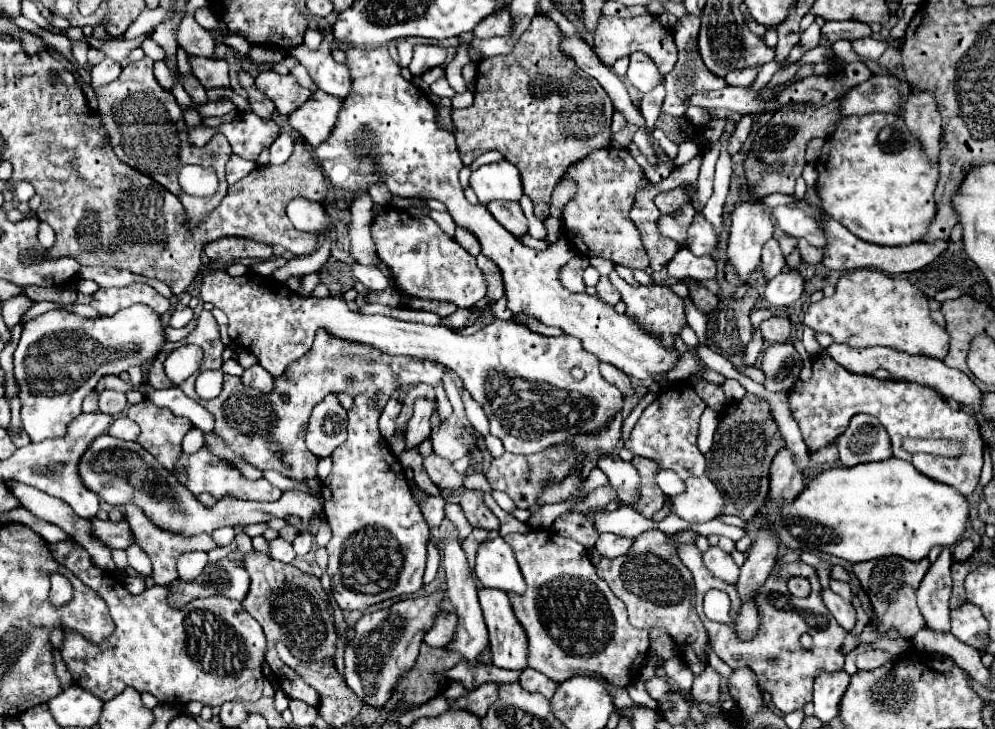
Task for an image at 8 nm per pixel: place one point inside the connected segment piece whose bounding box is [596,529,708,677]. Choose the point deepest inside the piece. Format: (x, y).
(656, 588)

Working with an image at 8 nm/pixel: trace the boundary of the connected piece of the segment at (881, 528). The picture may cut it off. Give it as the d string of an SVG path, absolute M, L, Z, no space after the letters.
M890 457L888 461L862 463L854 467L832 467L816 477L802 489L802 493L784 507L778 507L766 497L762 509L752 519L756 527L772 529L772 533L788 549L798 551L820 551L840 557L844 561L870 561L876 557L898 555L910 561L920 561L928 555L934 545L954 545L960 541L968 521L968 503L966 497L956 489L932 481L930 477L918 473L912 463Z

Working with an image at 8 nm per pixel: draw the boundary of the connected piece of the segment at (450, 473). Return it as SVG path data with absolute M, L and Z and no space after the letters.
M430 455L428 459L424 459L424 469L428 471L430 479L440 489L458 489L458 487L462 487L464 475L458 475L452 469L452 463L446 463L446 459L442 459L438 455Z

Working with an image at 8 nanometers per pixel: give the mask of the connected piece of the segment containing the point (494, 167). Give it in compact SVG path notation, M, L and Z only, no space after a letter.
M504 159L498 163L482 165L476 171L472 171L470 187L474 189L482 205L494 199L518 201L522 197L522 183L518 169Z

